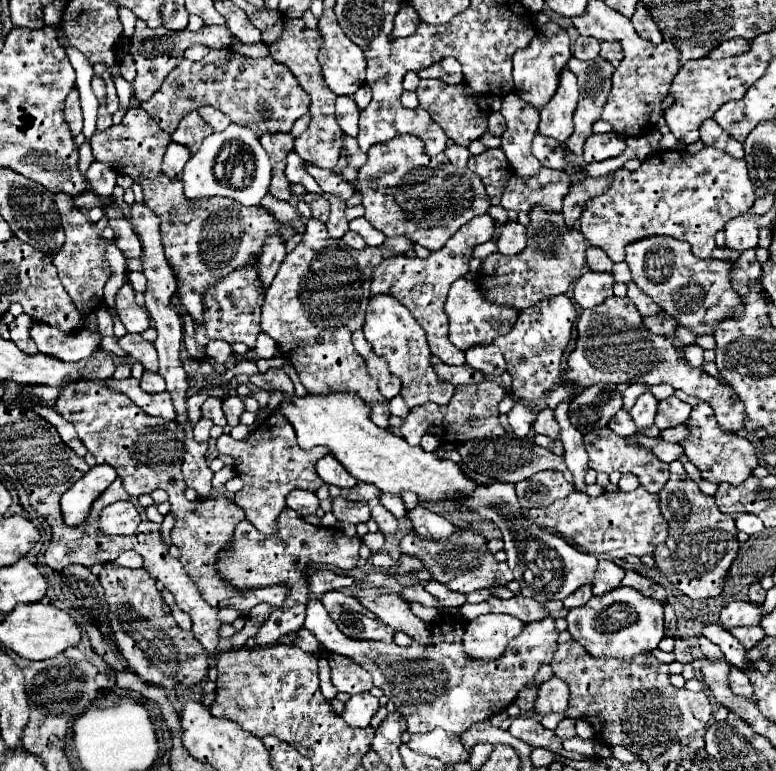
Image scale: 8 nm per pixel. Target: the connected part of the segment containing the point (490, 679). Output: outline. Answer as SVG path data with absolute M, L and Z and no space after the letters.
M316 599L308 601L304 627L316 635L318 643L336 655L350 657L364 667L378 689L396 705L408 723L408 733L428 733L434 727L442 727L448 733L462 735L476 721L488 719L496 711L504 711L526 685L532 685L540 665L550 663L556 651L558 631L554 619L546 617L524 625L522 633L506 647L506 651L494 661L482 661L470 657L464 647L466 621L456 615L440 613L440 619L430 625L432 635L428 645L412 643L410 647L398 647L396 643L380 641L356 641L348 639L336 623L330 619L324 605Z

